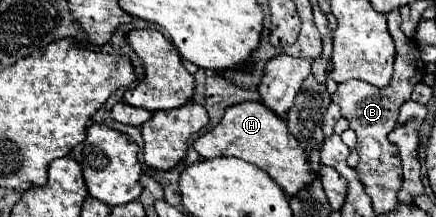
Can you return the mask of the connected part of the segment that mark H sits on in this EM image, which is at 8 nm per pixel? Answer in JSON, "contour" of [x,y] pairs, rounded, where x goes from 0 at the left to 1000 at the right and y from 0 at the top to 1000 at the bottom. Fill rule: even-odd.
{"contour":[[[550,475],[523,493],[514,521],[509,558],[477,604],[472,622],[454,631],[445,650],[445,687],[468,724],[468,733],[491,733],[491,724],[546,724],[569,751],[583,751],[601,788],[610,788],[633,843],[651,871],[656,899],[679,899],[697,862],[706,862],[725,825],[725,788],[711,779],[706,760],[706,714],[697,687],[688,687],[688,659],[679,631],[661,604],[656,558],[642,548],[628,512],[615,512],[601,475]]]}

